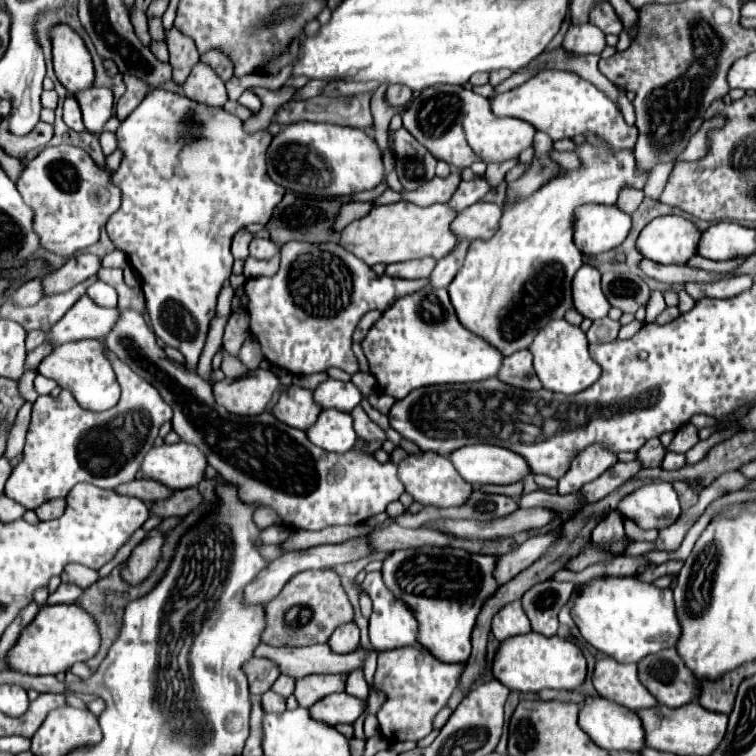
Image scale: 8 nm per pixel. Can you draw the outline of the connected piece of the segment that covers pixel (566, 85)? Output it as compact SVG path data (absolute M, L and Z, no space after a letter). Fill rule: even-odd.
M539 72L519 88L491 98L491 106L497 116L521 118L533 124L535 130L549 134L551 140L573 138L575 134L591 130L609 140L609 144L613 144L615 148L633 148L639 134L635 126L627 126L619 106L613 100L609 100L605 92L597 90L587 80L581 80L581 76L573 76L573 72Z

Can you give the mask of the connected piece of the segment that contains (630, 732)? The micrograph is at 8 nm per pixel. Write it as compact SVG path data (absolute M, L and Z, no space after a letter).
M601 696L597 698L587 698L583 708L581 708L581 716L579 716L579 724L581 728L585 728L585 732L589 732L589 738L605 748L605 750L617 750L617 752L641 752L645 748L645 730L641 724L641 718L629 710L629 708L621 708L619 704L613 704L611 700L605 700Z

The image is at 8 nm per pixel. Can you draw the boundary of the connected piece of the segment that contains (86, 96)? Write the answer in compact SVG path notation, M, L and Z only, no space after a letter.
M89 88L75 94L81 112L83 124L91 134L101 134L107 120L113 116L113 92L109 88Z

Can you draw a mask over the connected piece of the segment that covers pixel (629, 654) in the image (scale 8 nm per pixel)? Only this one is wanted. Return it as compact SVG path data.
M595 578L575 600L571 608L581 636L599 652L615 658L617 662L641 662L653 652L675 648L681 638L681 624L675 614L673 592L659 590L653 584L643 584L637 578Z

